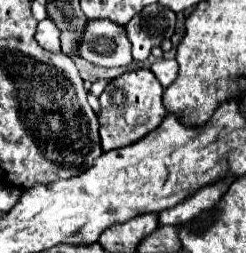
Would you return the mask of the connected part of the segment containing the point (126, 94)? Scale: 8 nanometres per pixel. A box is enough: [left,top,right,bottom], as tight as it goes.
[97,69,165,151]

